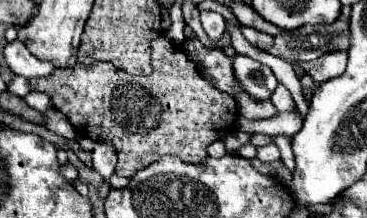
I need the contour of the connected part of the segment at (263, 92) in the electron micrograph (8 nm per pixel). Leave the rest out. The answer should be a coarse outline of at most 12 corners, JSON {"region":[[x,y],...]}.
{"region":[[240,54],[234,76],[254,100],[278,86],[268,66]]}

